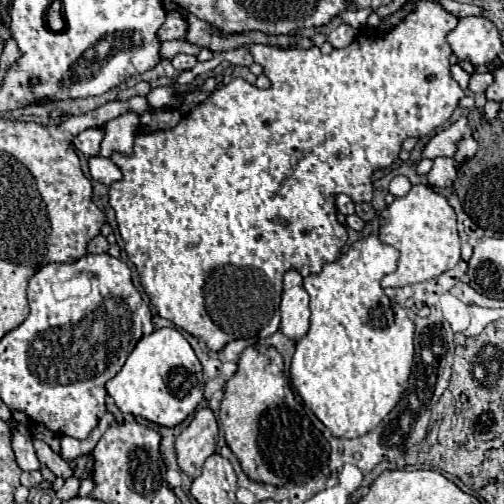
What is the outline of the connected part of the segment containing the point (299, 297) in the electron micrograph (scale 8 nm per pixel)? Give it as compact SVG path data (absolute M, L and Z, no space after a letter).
M296 269L284 273L284 293L280 303L280 331L294 341L300 341L308 331L310 307L308 293L302 287L302 275Z

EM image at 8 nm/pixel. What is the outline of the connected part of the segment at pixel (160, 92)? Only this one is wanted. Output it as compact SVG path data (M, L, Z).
M158 87L158 89L152 89L148 95L146 95L148 103L152 109L164 109L164 107L178 107L178 101L176 101L176 93L170 89L170 87Z

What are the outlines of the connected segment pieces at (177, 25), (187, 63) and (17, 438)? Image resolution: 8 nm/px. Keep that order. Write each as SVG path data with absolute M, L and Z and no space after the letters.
M168 13L166 23L160 27L158 31L158 41L174 41L174 39L184 39L186 35L186 21L182 17L182 13Z
M176 55L176 57L172 59L172 65L174 65L174 69L178 69L178 71L192 69L192 67L196 65L196 57L192 57L192 55Z
M16 431L12 435L12 449L14 449L16 461L18 461L18 465L20 465L23 471L36 471L40 469L40 461L36 459L30 435L22 435L20 431Z

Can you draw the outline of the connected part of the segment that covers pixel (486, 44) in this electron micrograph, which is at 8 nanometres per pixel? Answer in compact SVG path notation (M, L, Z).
M464 17L448 33L448 43L460 61L492 65L502 51L500 33L486 17Z

